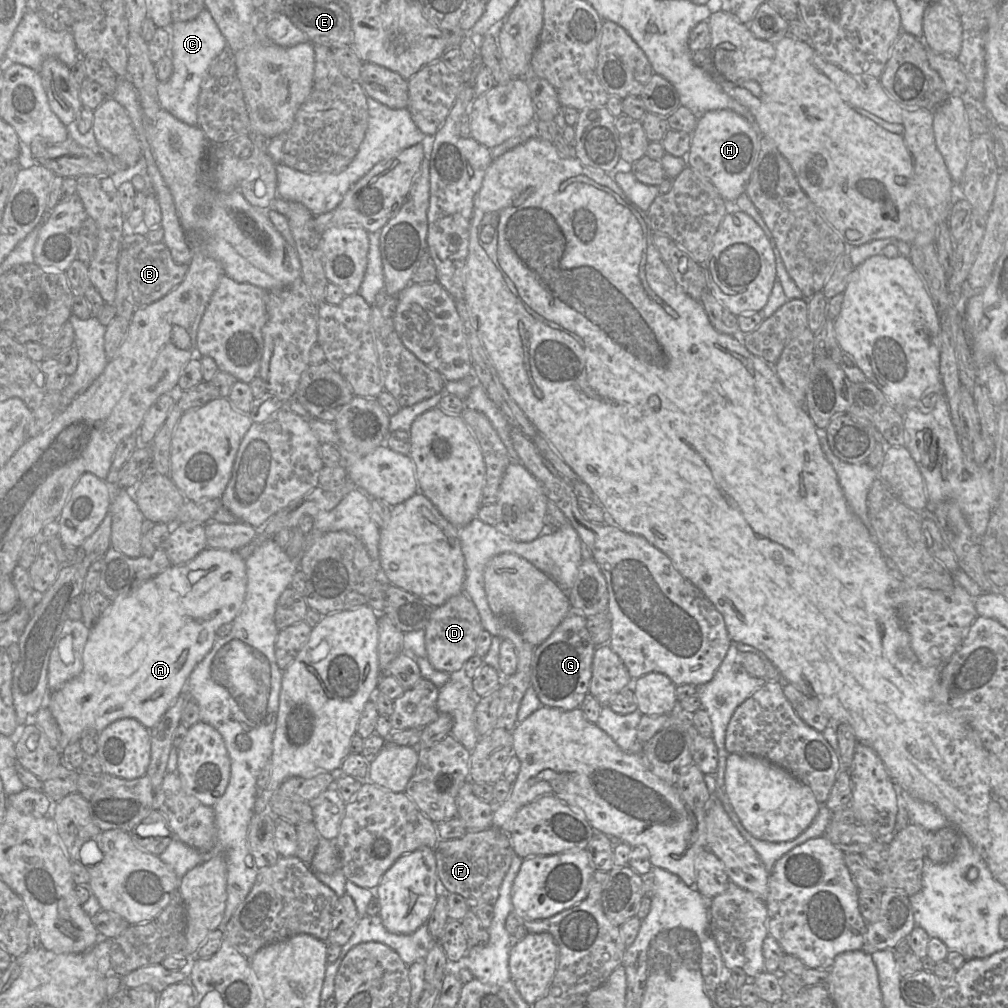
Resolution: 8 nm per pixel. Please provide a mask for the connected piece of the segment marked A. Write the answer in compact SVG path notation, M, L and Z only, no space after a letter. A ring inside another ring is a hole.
M207 547L188 563L170 565L162 573L142 583L136 591L112 601L89 631L81 673L61 689L50 692L44 705L55 718L65 742L79 741L87 729L101 732L121 718L135 718L148 730L154 727L176 697L185 692L189 675L218 639L218 628L231 623L237 616L246 590L246 565L239 553ZM198 570L206 571L206 575L191 583L189 572ZM203 630L208 632L208 637L206 641L198 642Z

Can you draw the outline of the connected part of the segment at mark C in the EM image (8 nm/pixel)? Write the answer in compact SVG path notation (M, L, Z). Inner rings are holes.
M206 8L193 20L172 22L169 33L173 73L167 82L158 83L158 100L175 118L198 126L197 104L202 80L213 60L227 46L227 41Z

